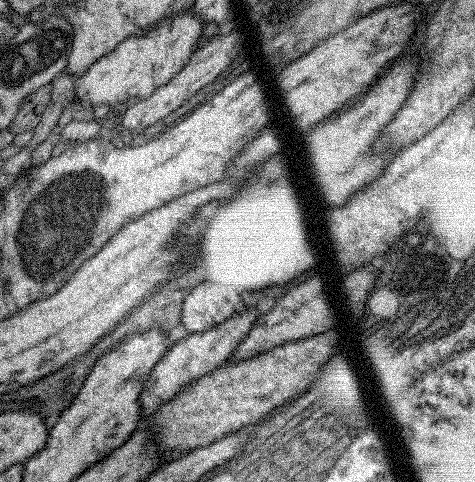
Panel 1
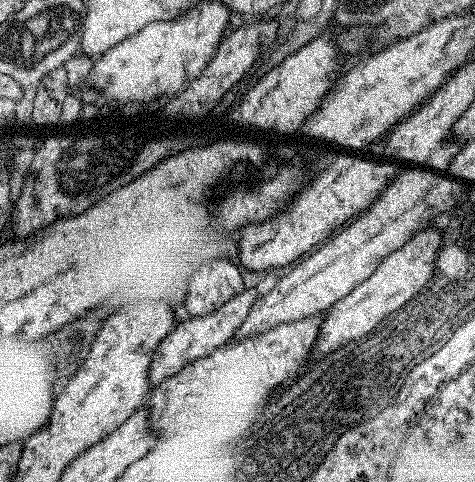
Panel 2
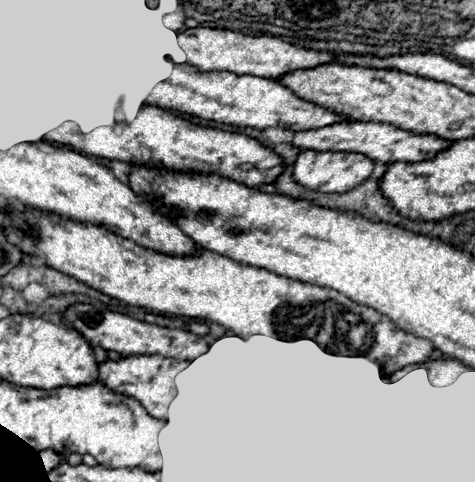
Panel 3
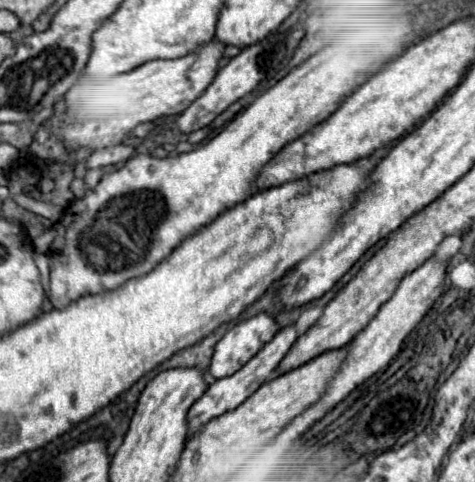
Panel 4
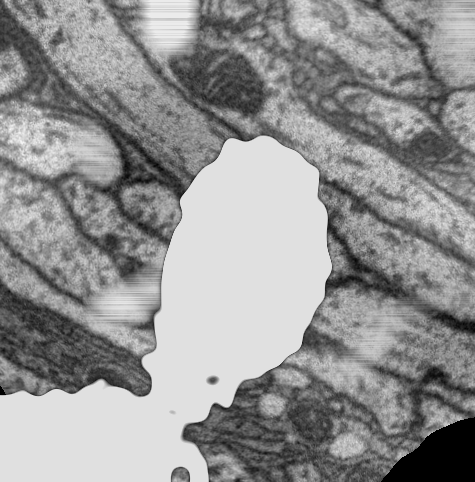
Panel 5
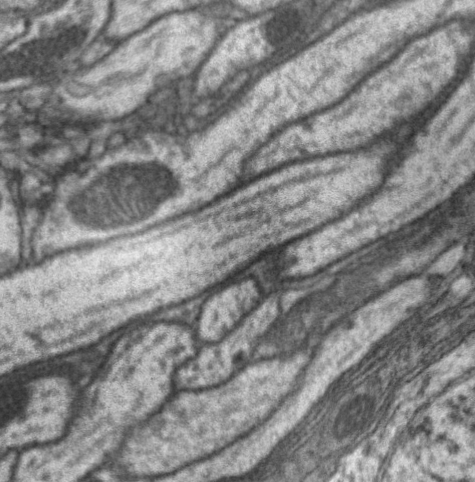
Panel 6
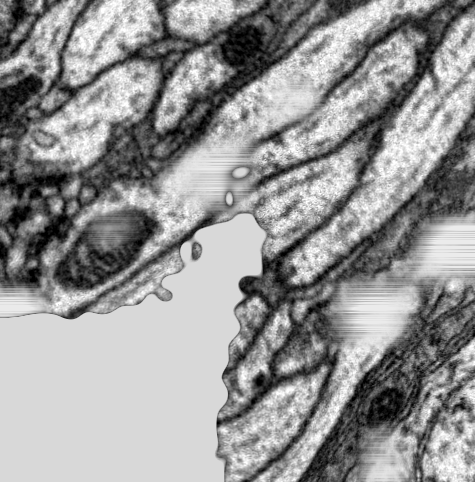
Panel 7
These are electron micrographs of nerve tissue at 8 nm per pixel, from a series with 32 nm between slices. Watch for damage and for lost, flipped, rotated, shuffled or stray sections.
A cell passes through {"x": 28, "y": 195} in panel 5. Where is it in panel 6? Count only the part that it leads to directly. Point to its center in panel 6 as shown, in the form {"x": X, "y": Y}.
{"x": 196, "y": 424}

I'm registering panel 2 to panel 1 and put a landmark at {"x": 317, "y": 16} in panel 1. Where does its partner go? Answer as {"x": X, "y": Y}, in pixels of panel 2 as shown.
{"x": 392, "y": 16}

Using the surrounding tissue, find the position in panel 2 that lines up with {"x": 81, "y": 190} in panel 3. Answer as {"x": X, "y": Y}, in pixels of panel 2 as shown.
{"x": 350, "y": 115}

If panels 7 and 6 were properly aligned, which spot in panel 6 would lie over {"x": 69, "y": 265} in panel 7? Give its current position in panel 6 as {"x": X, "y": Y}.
{"x": 85, "y": 200}

